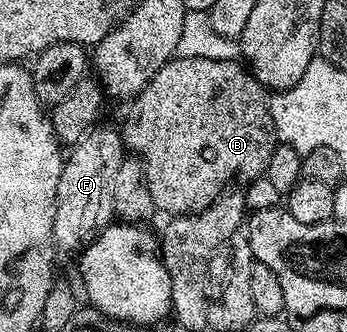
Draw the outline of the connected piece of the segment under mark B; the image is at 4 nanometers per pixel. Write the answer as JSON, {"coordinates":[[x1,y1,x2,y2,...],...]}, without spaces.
{"coordinates":[[173,57,168,60,167,65,158,69,158,73,154,73,152,80,141,89,135,99,131,100,129,107,132,108,129,109,128,116,124,119,124,127,122,126,124,146,144,164,144,180,150,189,150,197,154,197,157,212,160,213,164,213,164,211,172,211,168,213,195,213,206,209,219,195,223,195,229,190,228,182,239,171,244,181,261,178,268,170,270,153,274,153,274,149,278,145,274,121,272,120,269,92,256,80,256,76,243,62,234,59,210,61,204,57,186,57,185,59]]}

